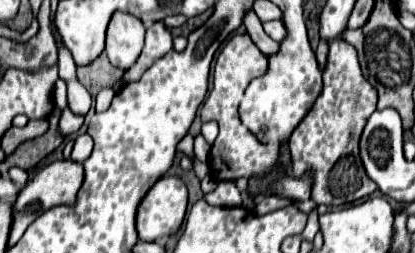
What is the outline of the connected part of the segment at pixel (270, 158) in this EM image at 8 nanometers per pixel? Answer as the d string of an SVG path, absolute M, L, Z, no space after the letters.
M237 34L233 36L221 50L215 72L213 72L213 88L209 90L207 98L201 104L201 120L209 122L215 120L219 124L219 136L211 148L209 154L209 166L211 174L217 180L237 180L237 178L251 178L251 176L263 176L269 172L279 156L279 144L261 144L239 120L237 106L239 100L247 88L247 84L267 72L267 56L261 54L261 50L253 44L249 34Z

